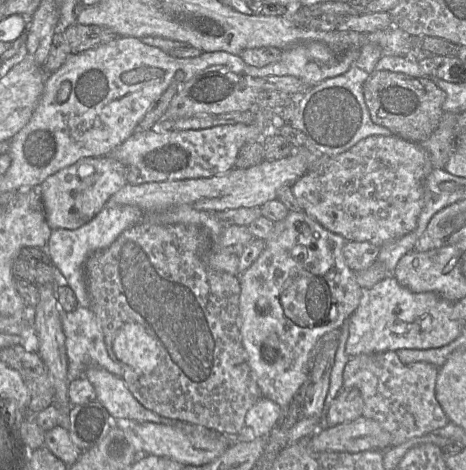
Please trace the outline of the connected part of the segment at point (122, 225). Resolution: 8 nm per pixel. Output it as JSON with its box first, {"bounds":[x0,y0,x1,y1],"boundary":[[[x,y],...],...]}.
{"bounds":[46,205,144,308],"boundary":[[[105,205],[89,222],[75,230],[53,229],[48,240],[46,251],[53,263],[67,282],[77,299],[79,307],[89,308],[90,300],[86,286],[84,263],[95,251],[109,247],[127,228],[144,220],[144,213],[136,206]]]}

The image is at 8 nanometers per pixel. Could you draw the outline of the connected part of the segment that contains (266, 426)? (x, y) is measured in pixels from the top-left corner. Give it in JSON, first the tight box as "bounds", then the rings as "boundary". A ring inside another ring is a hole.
{"bounds":[245,398,283,438],"boundary":[[[260,398],[247,412],[245,425],[252,429],[255,438],[268,438],[279,423],[283,409],[275,402]]]}

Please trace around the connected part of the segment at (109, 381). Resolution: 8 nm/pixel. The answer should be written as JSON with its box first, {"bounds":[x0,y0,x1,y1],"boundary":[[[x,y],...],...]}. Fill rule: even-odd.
{"bounds":[85,366,196,430],"boundary":[[[99,366],[88,367],[85,377],[96,391],[97,400],[118,425],[144,422],[178,426],[183,430],[194,430],[196,424],[159,416],[142,406],[127,388],[122,377],[115,376]]]}

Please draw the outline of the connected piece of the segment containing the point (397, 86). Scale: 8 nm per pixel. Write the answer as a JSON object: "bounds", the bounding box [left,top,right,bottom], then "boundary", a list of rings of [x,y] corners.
{"bounds":[363,70,446,144],"boundary":[[[388,70],[375,71],[364,82],[363,94],[370,117],[375,124],[389,129],[393,135],[414,143],[419,144],[428,139],[444,115],[442,105],[446,99],[446,93],[430,77],[413,77]]]}

